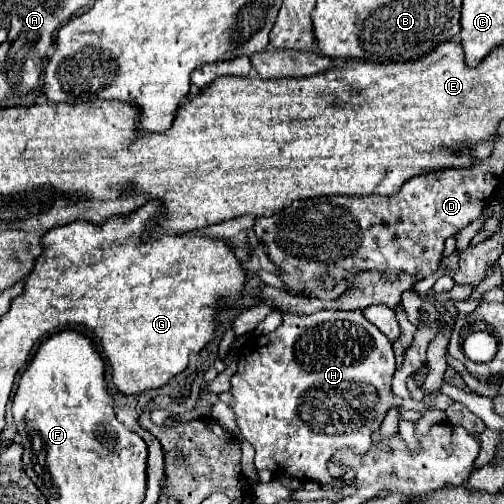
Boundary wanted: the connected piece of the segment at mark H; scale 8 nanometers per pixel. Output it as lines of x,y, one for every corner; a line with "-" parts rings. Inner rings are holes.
318,311
314,315
284,315
284,323
268,333
268,335
256,335
252,337
242,351
242,359
238,363
238,371
234,373
234,377
230,379
230,395
234,397
234,403
230,405
234,415
236,415
236,423
240,427
240,433
254,445
256,449
256,457
254,457
254,465
256,469
268,469
274,475
288,475
294,479
310,479
316,481
320,485
332,484
339,482
349,482
354,478
354,471
347,467
345,474
341,477
332,477
328,473
328,459
332,457
332,453
340,447
358,447
360,453
366,453
370,449
372,443
372,433
380,429
382,419
386,415
386,411
390,407
404,407
410,409
408,403
412,401
404,401
404,399
396,399
392,393
392,375
396,371
396,361
394,361
394,351
392,351
392,343
390,339
380,333
380,329
376,325
372,325
362,311

